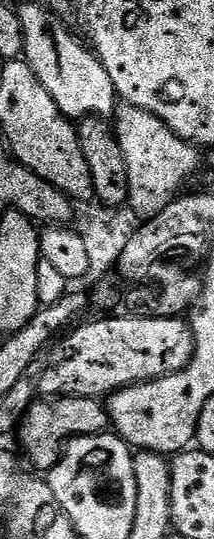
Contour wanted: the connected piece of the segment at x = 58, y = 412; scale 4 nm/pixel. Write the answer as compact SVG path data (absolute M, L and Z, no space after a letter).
M54 397L37 399L26 410L19 422L21 445L29 461L37 469L48 471L61 462L66 444L74 437L104 433L110 428L109 410L96 397Z

